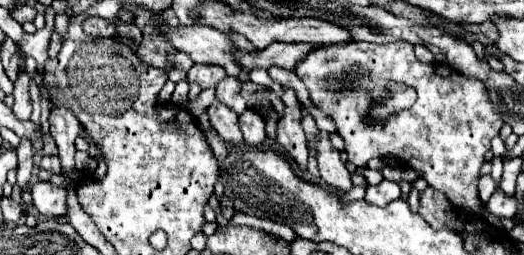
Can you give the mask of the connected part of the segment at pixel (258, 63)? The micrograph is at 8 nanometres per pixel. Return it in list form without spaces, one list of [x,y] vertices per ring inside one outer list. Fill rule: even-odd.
[[[274,43],[274,45],[268,47],[268,51],[266,49],[258,51],[258,53],[240,51],[238,57],[242,57],[240,59],[242,67],[250,69],[250,71],[258,69],[258,67],[268,69],[272,65],[292,71],[298,65],[298,61],[304,59],[304,55],[308,55],[312,49],[318,49],[318,47],[322,47],[322,45],[312,45],[312,43],[292,43],[292,45],[288,45],[288,43]]]

